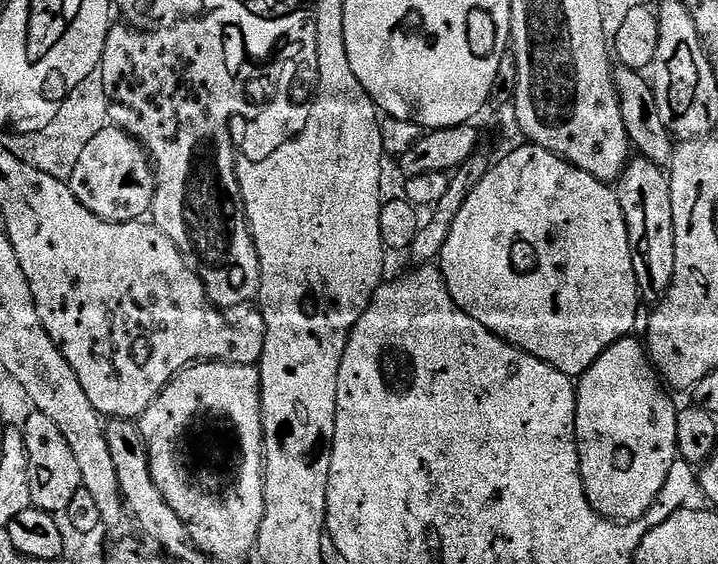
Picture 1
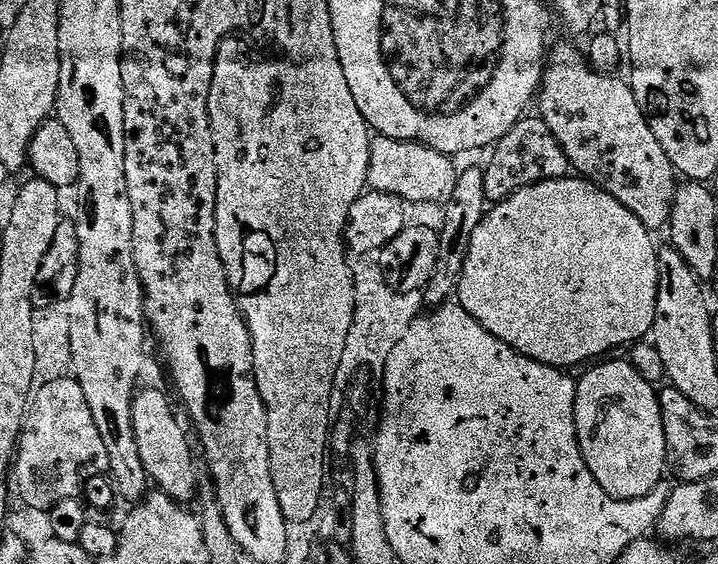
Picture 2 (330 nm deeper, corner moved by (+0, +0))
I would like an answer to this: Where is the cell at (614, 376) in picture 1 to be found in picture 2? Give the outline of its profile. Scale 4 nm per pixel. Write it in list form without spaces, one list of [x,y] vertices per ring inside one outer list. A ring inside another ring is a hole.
[[[616,358],[589,367],[589,372],[576,380],[576,437],[598,486],[615,500],[637,500],[655,490],[666,476],[668,451],[660,397],[631,362],[612,359]]]

